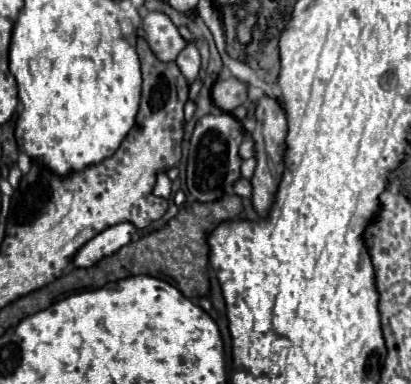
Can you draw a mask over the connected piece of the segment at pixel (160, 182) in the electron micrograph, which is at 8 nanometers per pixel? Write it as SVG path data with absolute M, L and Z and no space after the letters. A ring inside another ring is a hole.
M161 171L161 173L157 173L157 183L155 183L155 189L153 189L153 193L157 195L157 197L163 197L163 199L169 200L171 197L171 179L167 177L167 173L165 171Z

